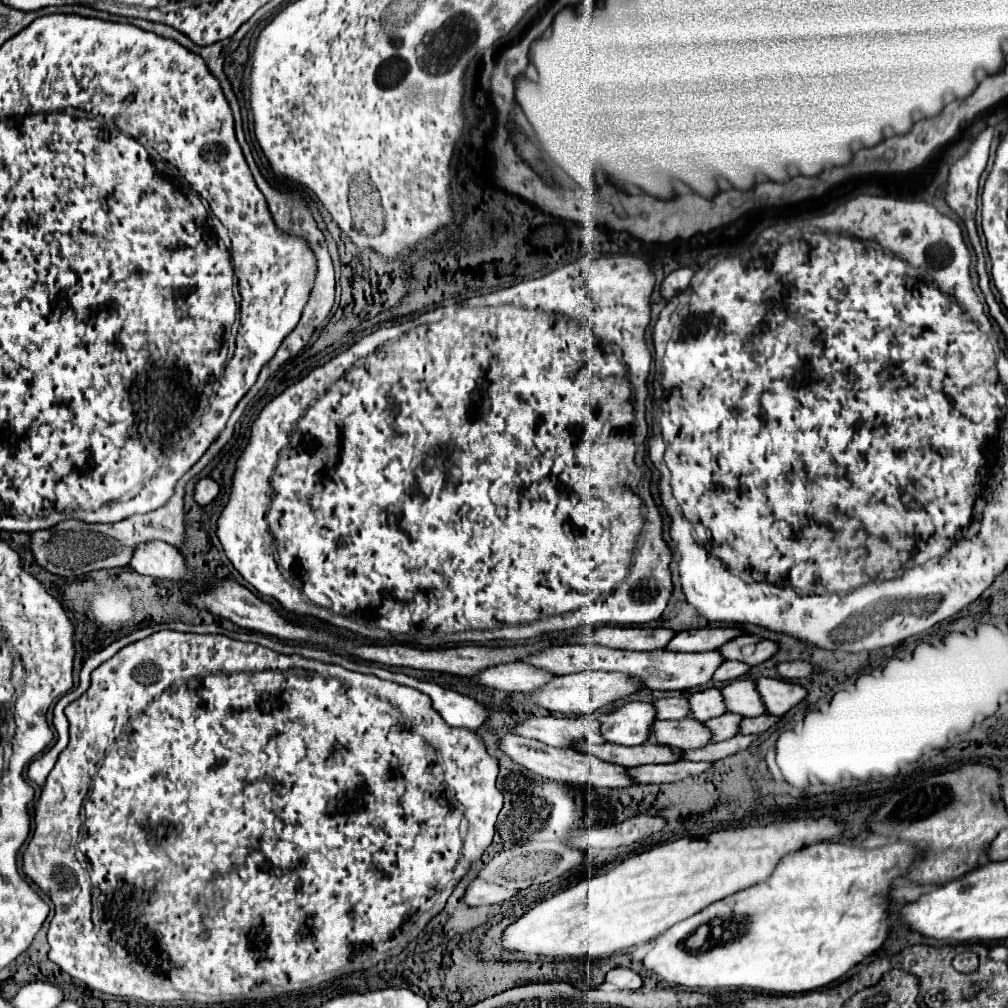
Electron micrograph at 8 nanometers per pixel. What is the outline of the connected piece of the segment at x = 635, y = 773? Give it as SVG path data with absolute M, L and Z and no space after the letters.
M670 762L670 764L652 764L626 768L626 776L636 784L660 784L660 782L678 782L692 774L700 774L710 768L708 762Z

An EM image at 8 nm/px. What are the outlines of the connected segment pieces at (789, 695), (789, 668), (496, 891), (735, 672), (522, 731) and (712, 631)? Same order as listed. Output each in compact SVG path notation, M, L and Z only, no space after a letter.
M758 678L756 690L762 698L766 712L772 716L786 714L792 706L796 706L806 696L806 690L802 686L778 678Z
M796 660L796 662L778 664L778 666L776 666L776 672L778 672L780 678L792 680L792 678L804 678L804 676L812 674L812 672L814 672L814 666L812 666L810 662L800 662L800 660Z
M476 878L476 880L468 886L468 890L466 890L466 894L464 894L464 902L466 902L468 906L500 904L500 902L512 898L514 894L516 894L514 890L504 890L504 888L496 886L496 884L488 884L488 882Z
M722 662L722 664L718 666L718 670L714 672L714 676L712 676L712 682L716 682L716 684L720 684L720 682L730 682L730 680L740 678L740 676L746 674L748 670L750 670L750 666L744 664L744 662Z
M532 716L512 728L512 734L534 738L556 748L570 748L572 742L588 738L590 744L602 744L600 724L590 716Z
M704 628L704 630L684 630L676 632L674 638L666 644L666 650L672 652L708 652L716 650L728 638L742 634L738 628Z

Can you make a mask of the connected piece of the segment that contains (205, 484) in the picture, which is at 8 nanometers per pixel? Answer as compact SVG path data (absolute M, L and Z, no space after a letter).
M202 478L198 480L196 484L196 492L194 492L194 500L200 504L200 506L206 506L210 504L220 492L220 486L212 480L212 478Z

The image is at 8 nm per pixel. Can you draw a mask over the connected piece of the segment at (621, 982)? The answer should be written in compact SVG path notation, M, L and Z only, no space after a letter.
M614 968L606 974L606 984L618 990L638 990L642 986L642 978L628 968Z

